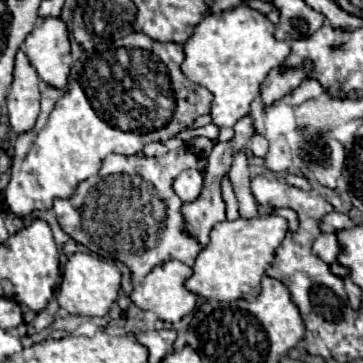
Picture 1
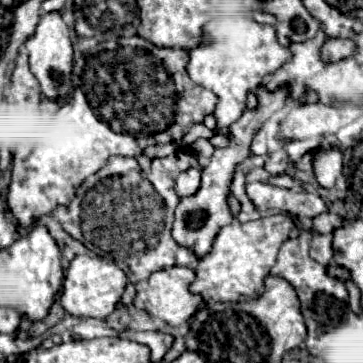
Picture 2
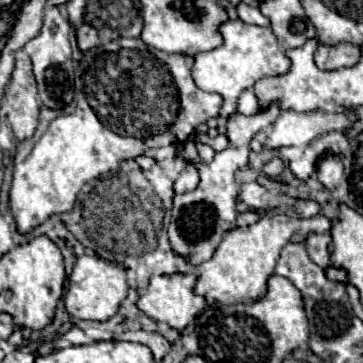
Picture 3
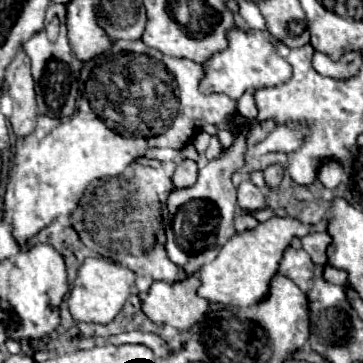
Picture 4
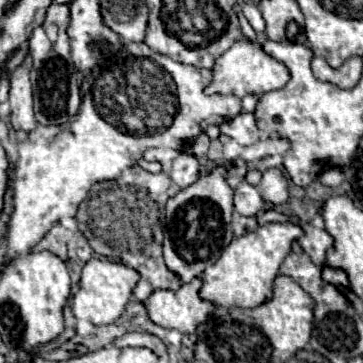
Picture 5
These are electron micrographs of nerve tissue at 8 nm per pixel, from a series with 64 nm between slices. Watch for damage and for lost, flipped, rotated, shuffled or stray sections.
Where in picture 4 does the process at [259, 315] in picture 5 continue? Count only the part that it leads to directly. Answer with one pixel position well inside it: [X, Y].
[243, 345]

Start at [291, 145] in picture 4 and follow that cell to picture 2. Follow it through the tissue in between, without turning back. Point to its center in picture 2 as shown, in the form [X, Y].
[315, 121]

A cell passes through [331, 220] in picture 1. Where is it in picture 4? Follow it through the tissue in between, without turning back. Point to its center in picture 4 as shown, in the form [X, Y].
[241, 277]

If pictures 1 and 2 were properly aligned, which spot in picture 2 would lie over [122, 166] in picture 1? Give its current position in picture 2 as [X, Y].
[122, 166]

